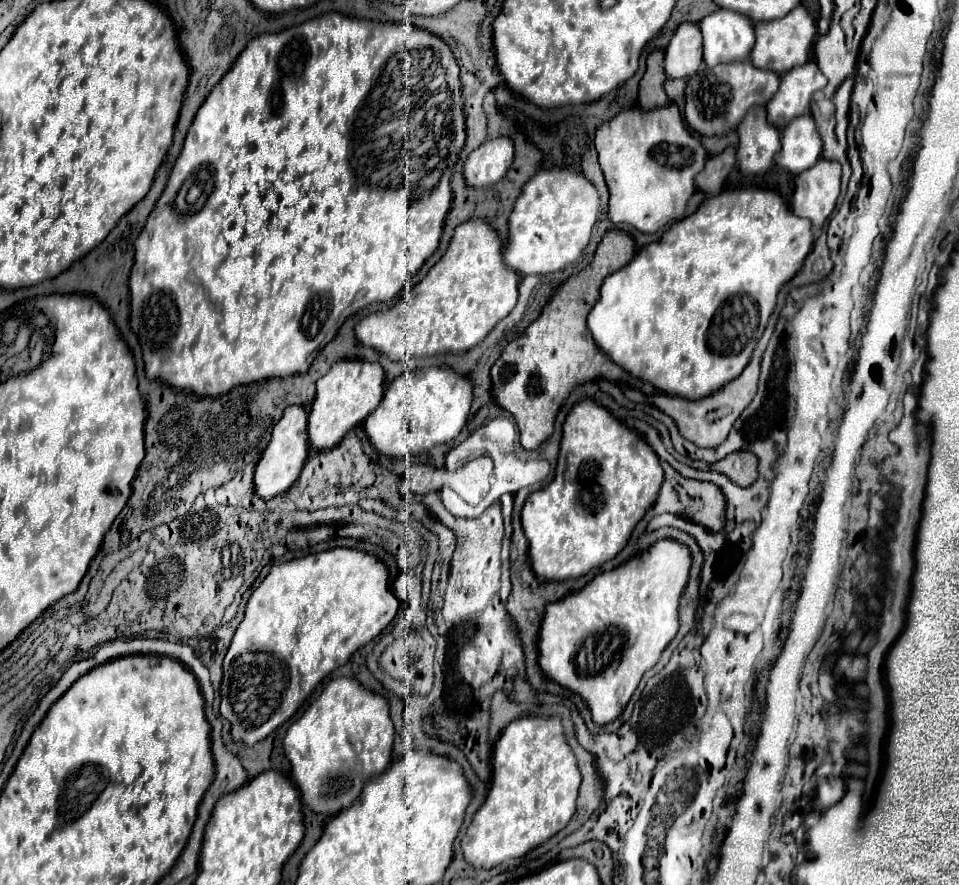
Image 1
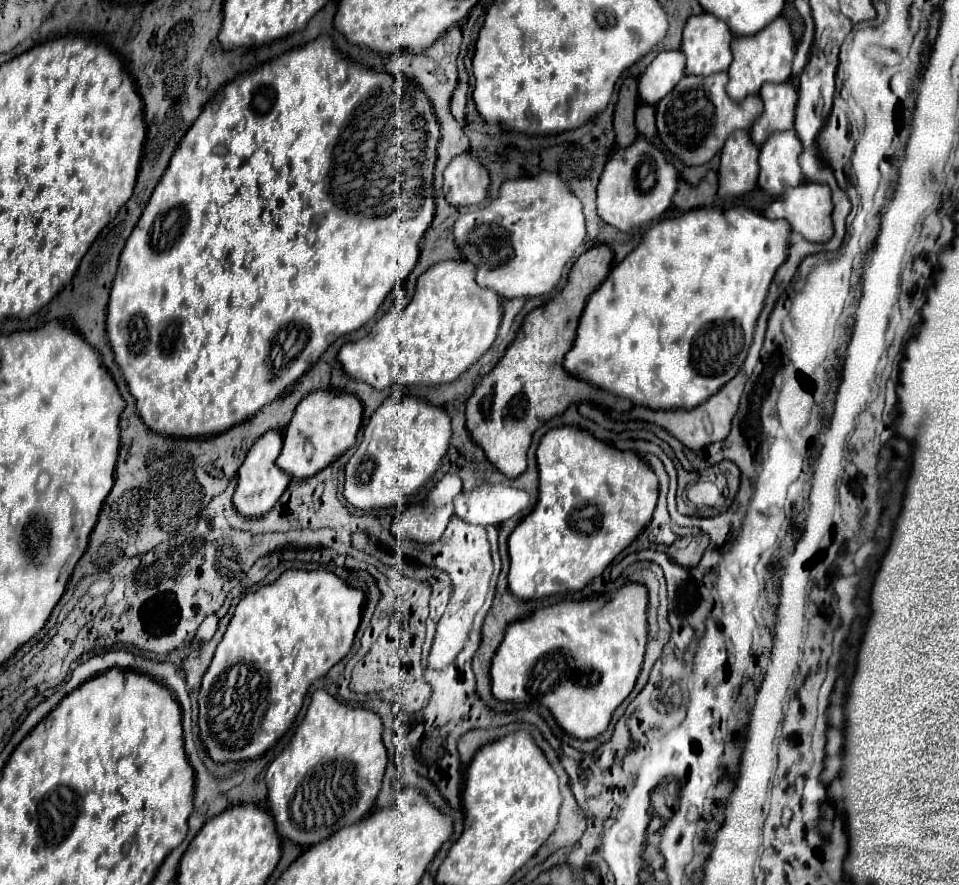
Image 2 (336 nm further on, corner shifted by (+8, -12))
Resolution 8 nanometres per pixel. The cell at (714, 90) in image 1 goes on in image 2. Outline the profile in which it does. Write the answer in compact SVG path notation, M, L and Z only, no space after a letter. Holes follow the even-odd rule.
M717 72L707 78L683 76L683 80L657 106L657 130L661 142L687 166L703 166L721 152L727 136L735 130L749 130L761 116L763 102L759 96L747 96L743 102L733 102L727 92L727 72Z

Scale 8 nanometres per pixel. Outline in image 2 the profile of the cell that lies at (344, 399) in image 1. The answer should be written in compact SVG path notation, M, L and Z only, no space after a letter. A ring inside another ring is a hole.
M315 390L307 394L295 408L295 414L283 436L283 450L277 458L279 468L295 478L315 476L319 470L337 460L355 444L363 418L363 404L353 394L339 394L333 390Z

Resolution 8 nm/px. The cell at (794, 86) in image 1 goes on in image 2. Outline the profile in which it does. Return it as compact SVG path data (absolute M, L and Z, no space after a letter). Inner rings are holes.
M763 84L759 96L765 100L763 114L751 128L751 140L761 146L767 136L779 130L793 130L795 126L795 96L797 90L793 84Z

